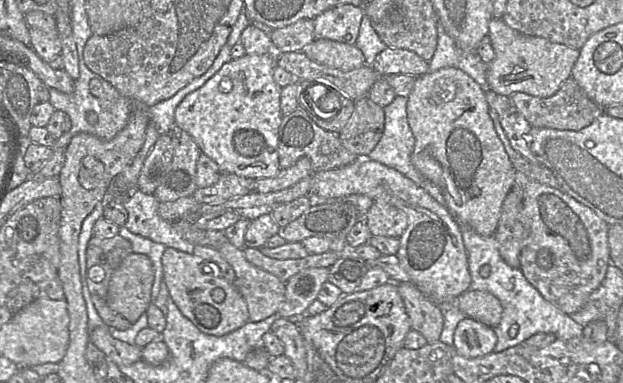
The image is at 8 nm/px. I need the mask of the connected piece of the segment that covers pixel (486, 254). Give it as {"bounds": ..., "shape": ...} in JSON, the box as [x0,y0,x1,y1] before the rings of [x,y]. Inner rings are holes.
{"bounds":[460,224,583,353],"shape":[[[460,224],[460,228],[471,275],[469,289],[489,292],[498,298],[503,305],[502,318],[499,324],[493,328],[497,336],[497,343],[493,350],[494,353],[521,344],[526,339],[538,333],[552,333],[560,340],[582,337],[583,326],[548,302],[539,291],[528,282],[519,268],[509,266],[502,259],[494,235],[480,235],[475,230],[462,224]],[[512,324],[517,324],[519,327],[514,337],[508,335],[509,327]]]}

